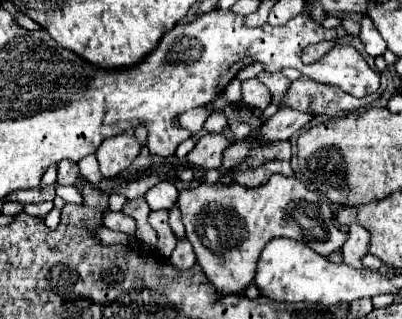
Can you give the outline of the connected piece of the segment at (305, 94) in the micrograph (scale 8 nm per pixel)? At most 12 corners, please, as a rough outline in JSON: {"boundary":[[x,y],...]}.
{"boundary":[[292,81],[280,107],[334,117],[370,105],[384,93],[354,99],[340,87]]}

